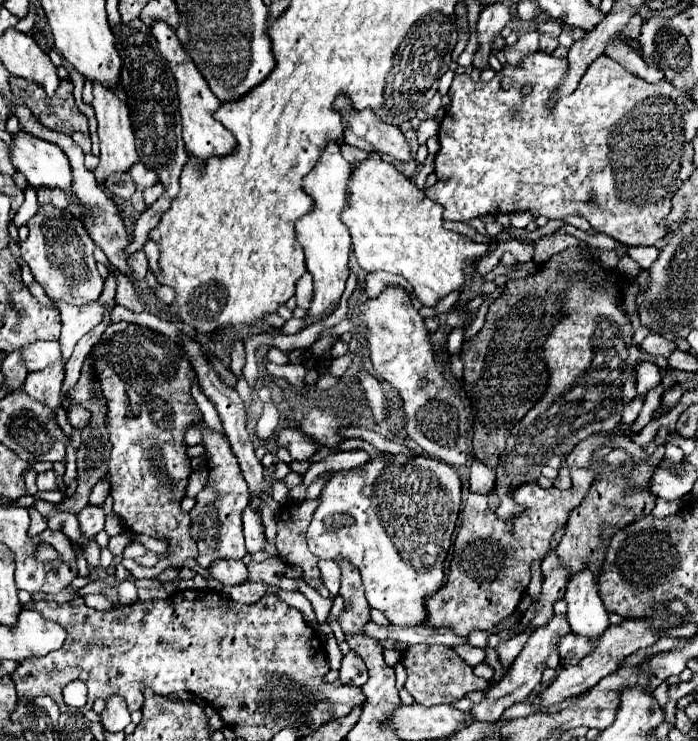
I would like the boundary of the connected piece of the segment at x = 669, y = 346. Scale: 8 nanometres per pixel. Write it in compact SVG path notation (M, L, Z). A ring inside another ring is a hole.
M648 335L648 337L640 343L640 347L642 347L648 355L652 355L652 357L664 357L664 359L668 359L668 357L672 355L672 351L676 349L676 343L664 341L664 339L660 339L660 335Z

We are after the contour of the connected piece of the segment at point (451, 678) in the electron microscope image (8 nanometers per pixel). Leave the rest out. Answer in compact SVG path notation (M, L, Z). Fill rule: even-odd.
M412 645L404 651L402 665L406 667L406 691L416 699L420 705L438 705L438 703L456 703L466 695L466 691L484 691L488 681L476 677L472 667L466 665L458 653L444 645Z

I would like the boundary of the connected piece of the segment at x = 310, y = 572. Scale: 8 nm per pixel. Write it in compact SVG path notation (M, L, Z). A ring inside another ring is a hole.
M302 501L288 503L280 507L278 513L278 533L276 533L276 549L284 563L298 565L302 569L302 579L320 581L318 559L310 555L306 547L306 529L312 521L312 515L318 507L318 501Z

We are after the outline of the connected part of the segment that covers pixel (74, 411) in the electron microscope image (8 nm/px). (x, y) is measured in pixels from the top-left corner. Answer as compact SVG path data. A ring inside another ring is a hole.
M70 405L70 407L68 407L68 421L70 421L72 427L82 429L82 427L86 427L88 421L90 421L90 411L84 409L84 407L80 407L80 405Z

